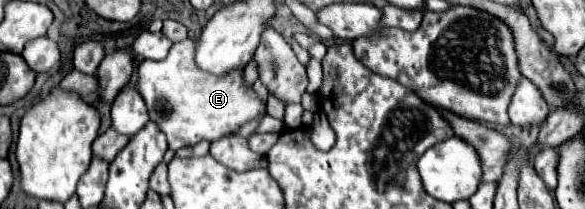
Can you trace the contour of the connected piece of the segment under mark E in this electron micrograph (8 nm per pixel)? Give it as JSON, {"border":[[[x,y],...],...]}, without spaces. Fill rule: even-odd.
{"border":[[[187,38],[173,44],[165,60],[143,60],[137,66],[137,90],[149,108],[149,116],[165,132],[169,148],[173,150],[193,146],[199,140],[213,142],[229,132],[235,132],[241,124],[263,112],[263,104],[257,94],[243,84],[243,72],[231,72],[217,78],[195,66],[193,52],[195,40]]]}

